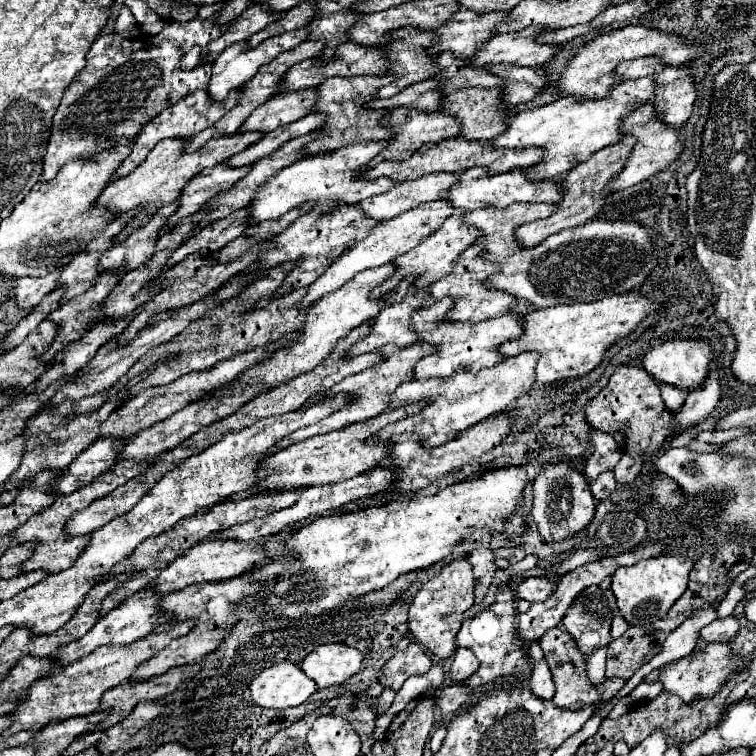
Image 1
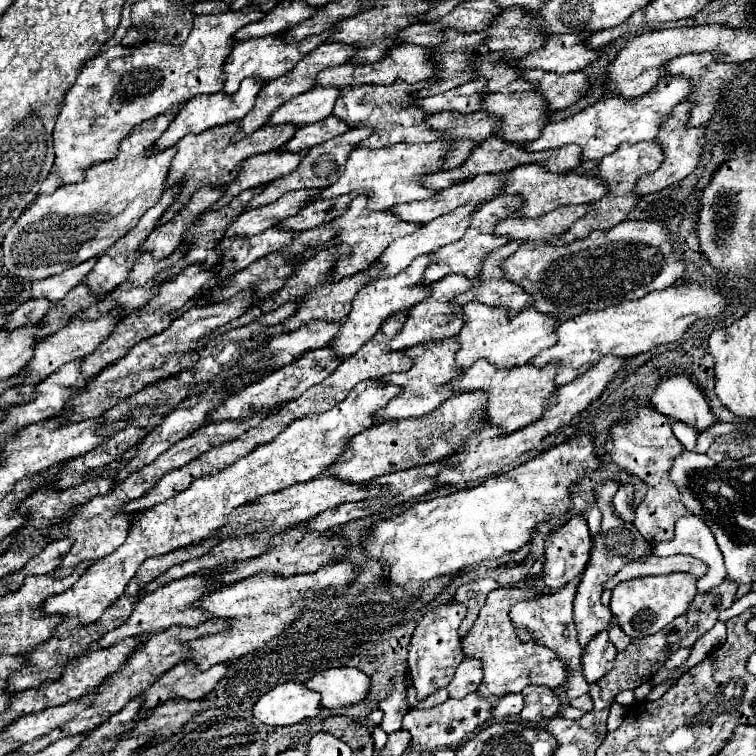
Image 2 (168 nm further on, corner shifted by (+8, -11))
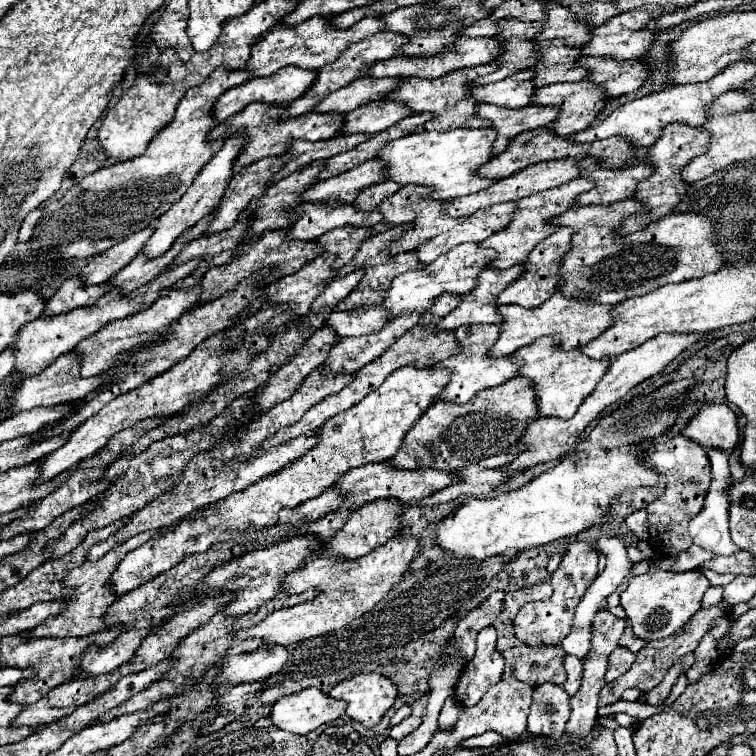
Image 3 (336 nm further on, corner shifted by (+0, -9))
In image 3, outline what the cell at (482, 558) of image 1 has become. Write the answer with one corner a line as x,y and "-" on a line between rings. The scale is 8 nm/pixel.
495,592
491,594
477,610
471,610
457,626
453,642
457,646
457,656
463,658
465,662
471,662
473,654
475,654
475,640
477,634
491,626
493,620
497,618
497,614
503,610
503,592

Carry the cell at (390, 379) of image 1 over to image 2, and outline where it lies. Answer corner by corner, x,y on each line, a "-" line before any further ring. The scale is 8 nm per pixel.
449,338
443,342
433,342
423,348
405,350
405,354
411,358
413,366
407,372
387,374
377,380
383,386
395,384
401,390
397,396
393,396
393,400
389,400
389,404
385,408
379,408
379,412
375,412
373,426
377,426
379,422
385,422
385,420
405,420
405,418
413,418
413,416
423,416
423,414
429,414
431,410
435,410
439,404
443,404
453,394
449,388
445,388
445,382
449,382
451,378
461,374
461,370
455,368
457,350
459,350
459,344
455,342
455,338

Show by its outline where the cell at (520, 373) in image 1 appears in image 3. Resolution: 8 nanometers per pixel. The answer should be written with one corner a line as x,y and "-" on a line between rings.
539,338
531,346
525,346
513,354
515,360
523,360
523,368
519,370
521,376
531,378
533,388
537,392
537,404
541,416
553,416
553,418
573,418
579,404
595,390
599,380
603,378
605,370
609,370
611,358
603,358
603,362
595,362
593,358
587,358
581,350
563,352
559,348
559,342
553,338

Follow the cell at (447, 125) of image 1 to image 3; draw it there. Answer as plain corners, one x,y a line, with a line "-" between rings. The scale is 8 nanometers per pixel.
479,104
477,116
493,122
491,128
497,130
493,154
499,156
503,150
507,150
509,142
517,134
551,124
559,116
559,110
555,110
555,106
535,106
535,104
525,108
515,108
515,110
505,106
495,106
495,104

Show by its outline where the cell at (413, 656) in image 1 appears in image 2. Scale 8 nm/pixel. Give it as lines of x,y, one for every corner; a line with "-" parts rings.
407,672
395,678
391,694
379,702
379,708
385,712
383,722
379,724
387,734
401,730
401,720
417,702
415,688
411,688
411,676

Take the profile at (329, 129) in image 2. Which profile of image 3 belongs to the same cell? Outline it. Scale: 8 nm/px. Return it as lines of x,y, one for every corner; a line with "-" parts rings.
369,102
365,106
359,106
357,110
345,114
343,134
363,132
363,134
377,134
381,130
387,130
395,122
401,122
403,118
413,116
407,112
407,106
403,102

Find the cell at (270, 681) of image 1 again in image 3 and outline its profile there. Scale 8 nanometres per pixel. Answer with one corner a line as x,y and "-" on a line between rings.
307,688
275,702
271,722
297,736
307,736
323,724
329,724
345,714
345,702
335,700
321,690

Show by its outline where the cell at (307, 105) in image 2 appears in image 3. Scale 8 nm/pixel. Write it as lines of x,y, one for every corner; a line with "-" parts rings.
359,78
337,92
331,92
321,104
317,104
317,112
351,112
371,100
379,100
379,94
387,94
387,90
395,90
403,78

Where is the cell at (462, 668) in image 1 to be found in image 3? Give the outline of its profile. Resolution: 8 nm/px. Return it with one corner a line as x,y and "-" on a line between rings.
493,626
479,632
475,658
465,664
465,670
455,686
455,698
461,706
475,706
483,694
501,680
505,660
497,652
495,642
497,632

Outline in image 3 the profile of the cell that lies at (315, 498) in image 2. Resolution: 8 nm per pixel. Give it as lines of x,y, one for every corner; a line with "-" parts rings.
385,462
379,464
369,464
369,466
359,466
355,470
349,470
347,474
341,476
341,480
337,482
337,490
347,490
347,498
341,504
341,508
337,512
331,512
315,522
307,522
303,524
299,530
295,530
295,534
305,534
305,532
313,532
319,538
331,538
331,534
335,534
335,530
339,530
339,526
343,526
343,522
347,522
347,514
351,514
351,510
357,510
359,506
363,506
365,502
373,502
377,498
397,498
403,504
415,504
427,496
431,496
433,492
439,492
455,482
459,482
461,478
455,472
441,472
441,470
407,470
407,468
395,468
389,466

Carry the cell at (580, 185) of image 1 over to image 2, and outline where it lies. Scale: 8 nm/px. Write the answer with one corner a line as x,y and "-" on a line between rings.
639,142
639,144
623,144
621,148
617,148
615,152
611,152
609,156
605,156
599,166
595,168
595,176
607,186
607,194
597,200
597,202
591,202
591,212
587,212
583,218
579,218
571,228
567,228
565,234
559,234
551,240
551,244
569,244
577,238
583,238
587,236
589,232
593,230
609,230
613,228
615,224
623,222
627,218
627,214
633,210
633,206
637,204
639,196
633,192
633,186
635,186
635,180
641,176
641,174
647,174
647,172
653,172
659,168
659,164
663,162
663,152
661,152
661,146
657,142

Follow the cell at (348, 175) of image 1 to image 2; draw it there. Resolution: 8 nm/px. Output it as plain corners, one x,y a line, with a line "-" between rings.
435,140
429,144
395,144
389,148
379,150
367,150
367,148
355,148
345,164
343,176
327,188
321,188
317,196
311,200
325,200
325,198
337,198
341,194
349,194
353,190
363,190
363,194
369,198
371,210
387,210
401,202
413,202
413,200
425,200
435,194
435,190
429,190
421,186
419,178
425,174
435,172
441,166
441,158
445,156
447,148
451,144
447,140

